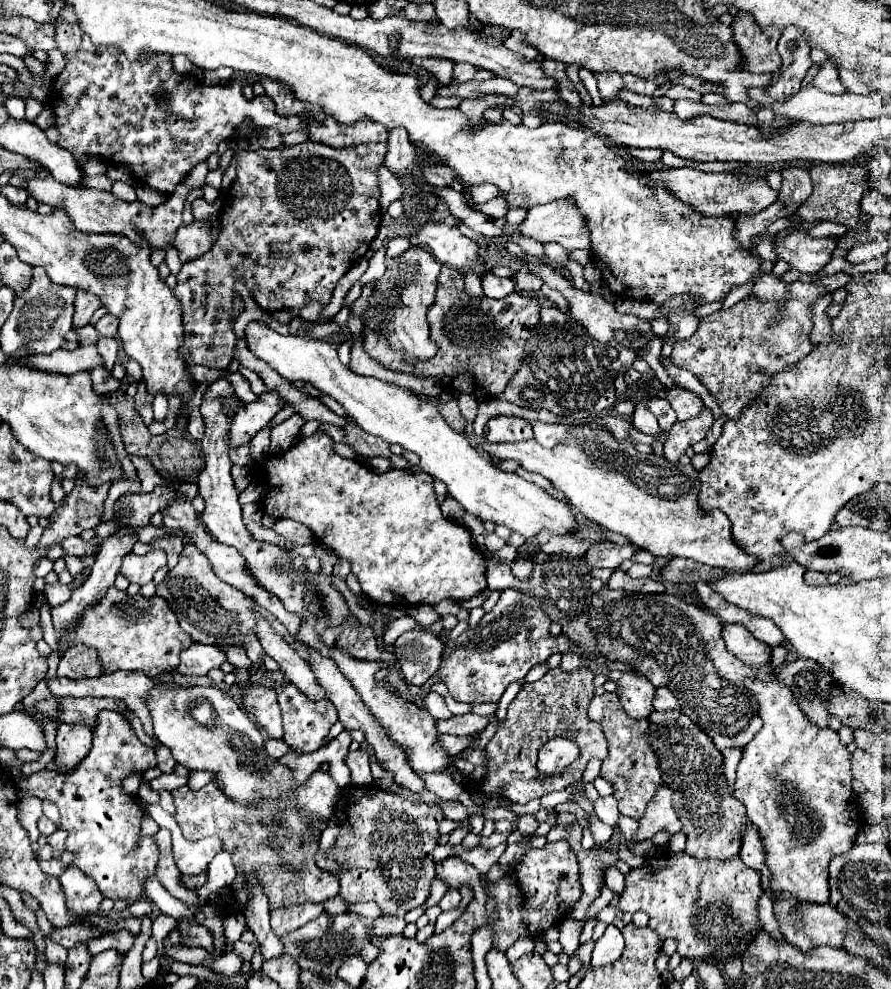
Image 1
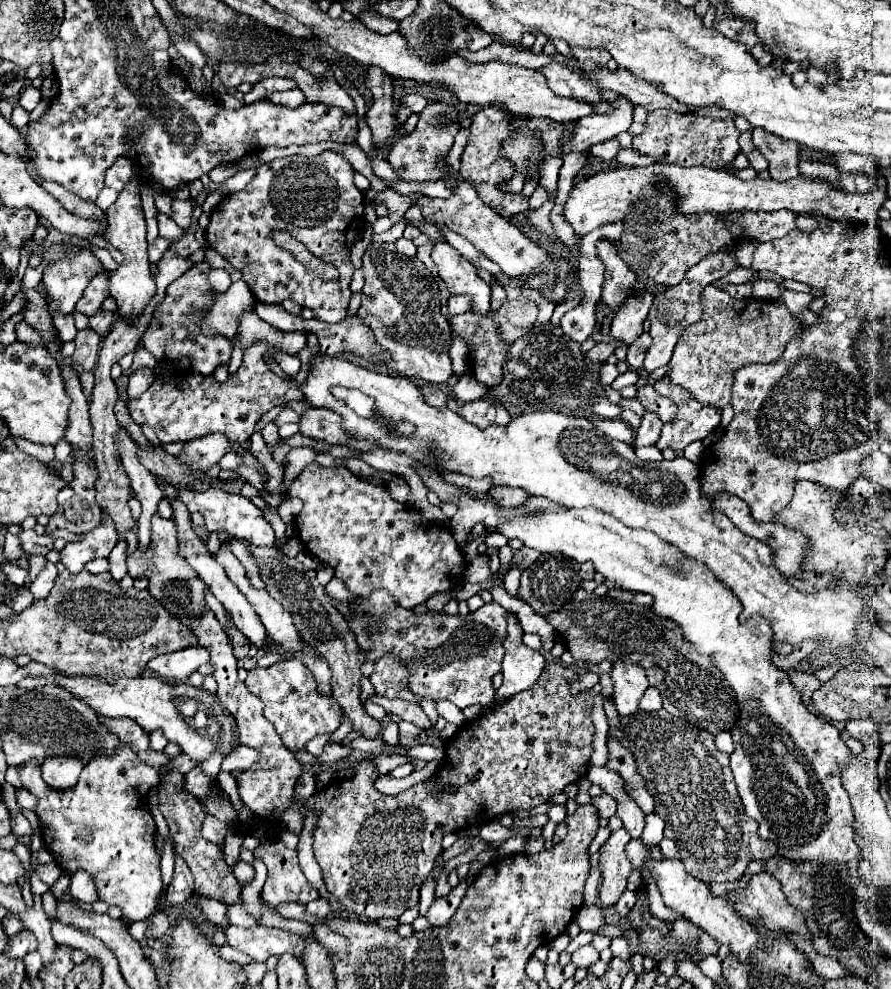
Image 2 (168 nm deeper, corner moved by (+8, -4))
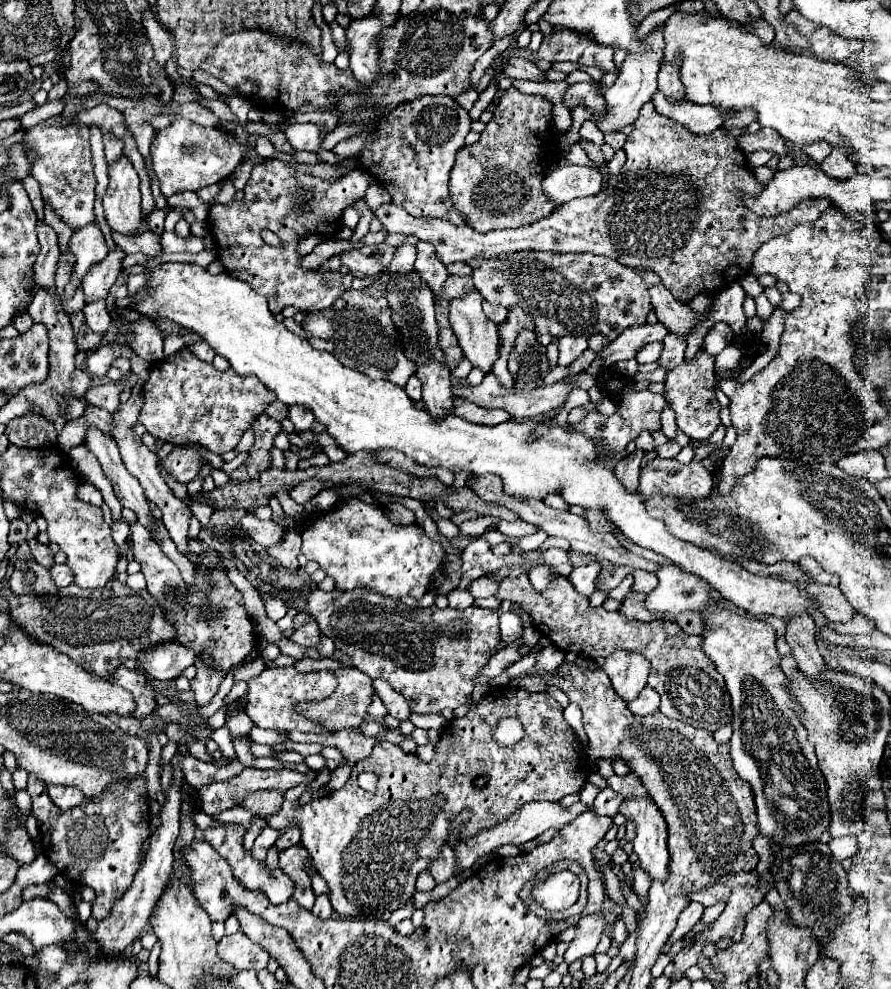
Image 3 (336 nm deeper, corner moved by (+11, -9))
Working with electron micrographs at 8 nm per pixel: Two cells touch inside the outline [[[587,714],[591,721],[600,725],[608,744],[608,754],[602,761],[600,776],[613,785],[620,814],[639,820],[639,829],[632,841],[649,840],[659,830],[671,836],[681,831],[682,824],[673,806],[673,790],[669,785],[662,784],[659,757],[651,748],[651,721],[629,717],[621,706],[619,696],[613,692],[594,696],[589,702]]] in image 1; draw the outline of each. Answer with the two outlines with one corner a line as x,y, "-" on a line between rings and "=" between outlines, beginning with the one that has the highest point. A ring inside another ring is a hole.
613,692
594,696
589,702
587,714
591,721
600,725
608,744
608,754
602,761
600,776
613,785
620,814
641,820
650,799
662,784
659,757
651,748
651,721
629,717
621,706
619,696
=
659,785
655,796
650,799
646,807
643,818
639,820
638,828
632,837
633,842
649,840
659,830
664,830
671,836
682,830
682,824
673,806
673,790
669,785

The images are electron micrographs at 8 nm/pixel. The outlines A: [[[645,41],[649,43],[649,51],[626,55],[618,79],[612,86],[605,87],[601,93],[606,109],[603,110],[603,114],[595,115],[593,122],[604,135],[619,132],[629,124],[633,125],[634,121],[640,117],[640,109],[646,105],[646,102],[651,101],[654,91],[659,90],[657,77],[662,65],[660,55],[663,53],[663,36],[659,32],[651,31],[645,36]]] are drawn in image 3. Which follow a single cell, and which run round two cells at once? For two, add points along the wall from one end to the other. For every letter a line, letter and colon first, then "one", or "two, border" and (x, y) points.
A: one

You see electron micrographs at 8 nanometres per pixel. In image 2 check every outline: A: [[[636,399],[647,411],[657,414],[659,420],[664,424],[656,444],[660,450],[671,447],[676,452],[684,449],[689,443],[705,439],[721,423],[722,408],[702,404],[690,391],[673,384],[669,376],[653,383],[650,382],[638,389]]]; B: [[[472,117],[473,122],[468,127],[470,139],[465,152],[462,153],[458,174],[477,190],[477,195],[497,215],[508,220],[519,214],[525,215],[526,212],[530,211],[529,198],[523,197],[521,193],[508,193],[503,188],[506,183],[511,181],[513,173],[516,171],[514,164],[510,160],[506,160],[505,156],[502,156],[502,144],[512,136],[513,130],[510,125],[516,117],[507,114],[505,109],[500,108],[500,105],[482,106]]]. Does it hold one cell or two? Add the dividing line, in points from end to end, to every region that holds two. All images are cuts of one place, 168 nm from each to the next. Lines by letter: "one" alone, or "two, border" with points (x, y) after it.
A: two, border (653, 383), (653, 387), (676, 406), (676, 413), (671, 420), (664, 424)
B: one

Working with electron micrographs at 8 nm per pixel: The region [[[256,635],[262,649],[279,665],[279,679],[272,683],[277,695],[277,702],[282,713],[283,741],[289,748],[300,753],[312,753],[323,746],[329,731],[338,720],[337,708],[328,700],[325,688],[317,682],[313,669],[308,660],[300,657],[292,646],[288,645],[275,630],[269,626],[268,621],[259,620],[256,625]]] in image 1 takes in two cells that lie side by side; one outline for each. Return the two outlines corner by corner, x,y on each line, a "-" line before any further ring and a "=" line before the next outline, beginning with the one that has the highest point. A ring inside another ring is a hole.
258,621
256,635
266,655
277,661
279,675
284,680
295,685
311,701
328,699
325,688
314,677
313,669
311,669
308,660
301,658
300,654
297,654
296,650
288,645
288,642
277,635
275,630
269,626
268,621
=
281,676
277,677
279,679
275,681
275,684
272,683
272,686
276,692
277,702
279,702
279,708
282,713
283,741
285,741
286,745
289,745
289,748
300,753
317,751
323,746
332,725
338,720
337,708
334,708
328,699
311,701
295,685
288,683

